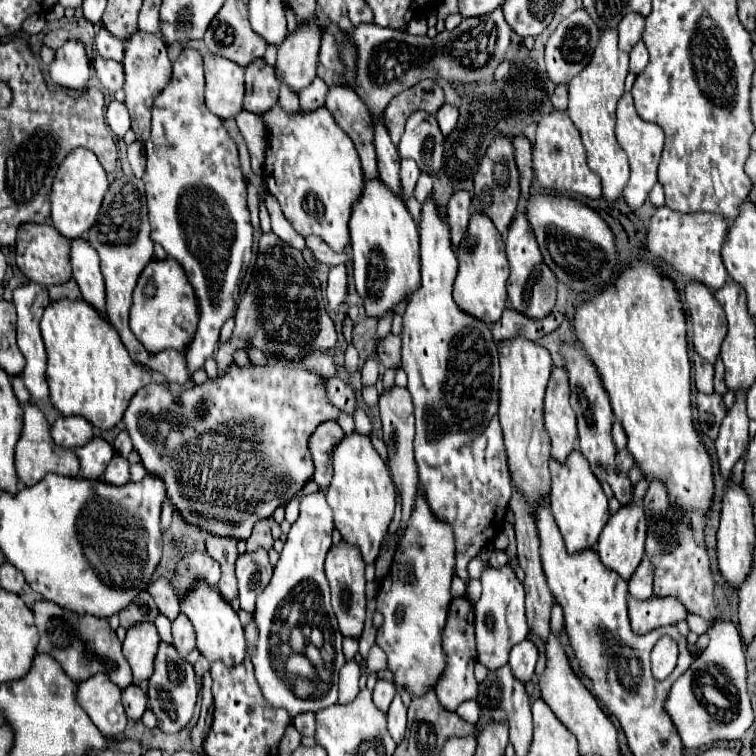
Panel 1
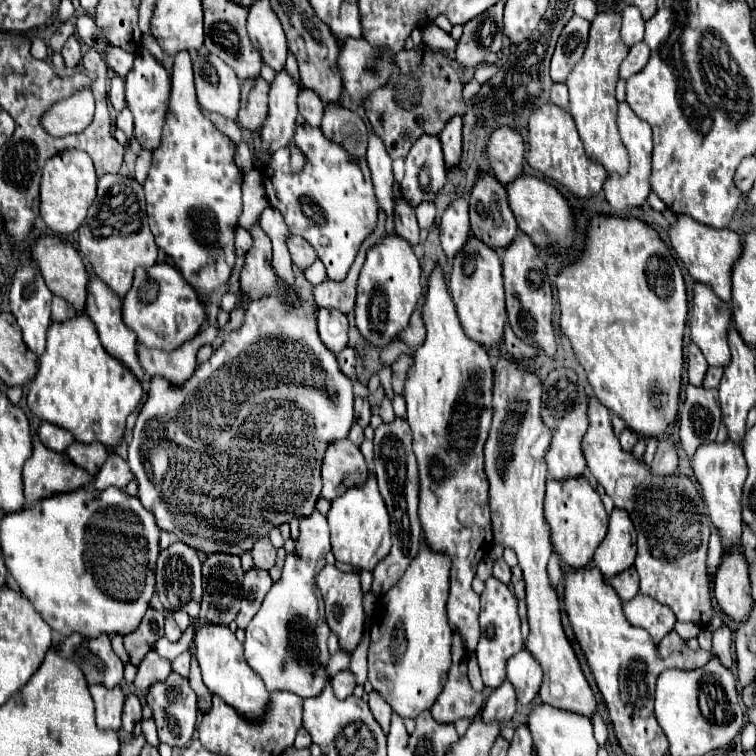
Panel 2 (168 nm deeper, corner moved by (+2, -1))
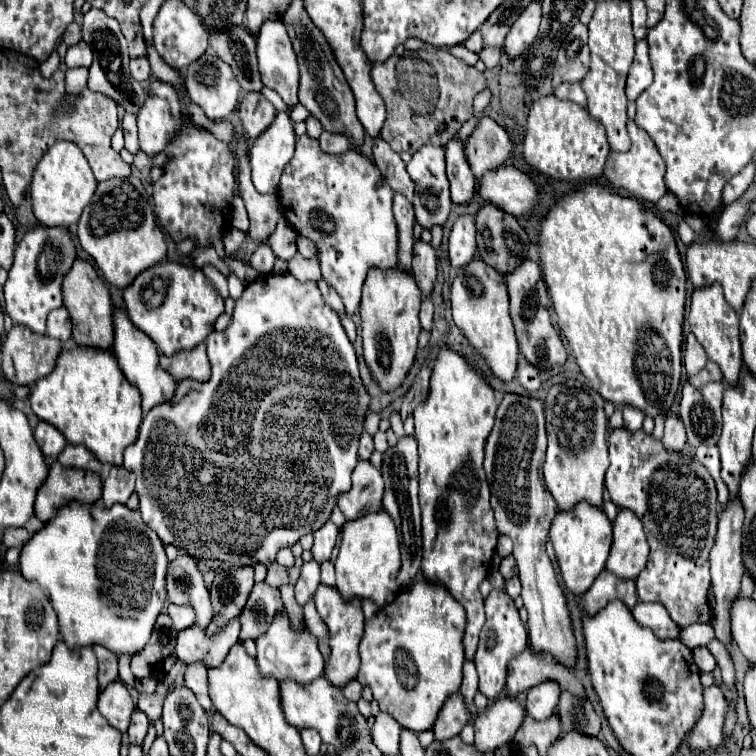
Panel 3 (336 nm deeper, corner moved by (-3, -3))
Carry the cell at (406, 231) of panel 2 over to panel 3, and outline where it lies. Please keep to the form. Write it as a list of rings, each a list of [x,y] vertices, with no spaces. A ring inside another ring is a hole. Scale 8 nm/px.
[[[418,242],[414,246],[414,262],[412,262],[412,272],[414,278],[418,282],[418,288],[422,292],[422,296],[430,296],[430,292],[434,290],[436,284],[436,250],[426,244],[426,242]]]

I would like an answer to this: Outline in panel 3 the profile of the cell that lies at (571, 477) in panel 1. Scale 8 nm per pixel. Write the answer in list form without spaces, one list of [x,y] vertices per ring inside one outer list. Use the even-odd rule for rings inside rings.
[[[580,502],[572,512],[556,514],[550,528],[550,538],[556,550],[556,560],[566,588],[572,594],[584,594],[592,586],[596,576],[604,570],[604,564],[608,560],[608,552],[612,544],[610,520],[602,512],[602,508],[594,508],[586,502]]]

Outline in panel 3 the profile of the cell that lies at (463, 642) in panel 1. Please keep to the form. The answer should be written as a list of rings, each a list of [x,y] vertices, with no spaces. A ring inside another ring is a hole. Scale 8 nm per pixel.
[[[454,694],[442,708],[432,732],[436,736],[436,740],[448,740],[452,736],[458,736],[460,730],[470,722],[470,714],[464,708],[462,696]]]

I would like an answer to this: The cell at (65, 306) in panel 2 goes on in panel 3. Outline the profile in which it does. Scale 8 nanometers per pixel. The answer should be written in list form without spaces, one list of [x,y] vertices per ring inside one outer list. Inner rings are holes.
[[[58,308],[58,310],[50,312],[46,336],[62,340],[62,342],[68,342],[72,338],[72,322],[70,322],[66,308]]]

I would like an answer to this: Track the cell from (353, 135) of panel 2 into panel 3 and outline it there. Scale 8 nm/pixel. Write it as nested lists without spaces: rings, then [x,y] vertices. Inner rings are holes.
[[[322,132],[318,142],[320,142],[320,148],[326,154],[344,154],[344,152],[348,152],[352,148],[348,138],[344,138],[340,134],[330,134],[330,132]]]

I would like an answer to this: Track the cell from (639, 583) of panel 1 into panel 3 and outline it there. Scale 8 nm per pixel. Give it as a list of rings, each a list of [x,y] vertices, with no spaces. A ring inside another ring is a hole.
[[[604,570],[596,578],[596,582],[590,586],[590,590],[580,598],[580,610],[582,614],[594,616],[612,600],[620,600],[628,608],[634,608],[638,602],[636,586],[634,586],[634,580],[616,578],[614,574]]]

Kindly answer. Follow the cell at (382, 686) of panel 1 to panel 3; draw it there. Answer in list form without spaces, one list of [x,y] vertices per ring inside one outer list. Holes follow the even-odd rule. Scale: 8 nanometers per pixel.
[[[380,712],[374,720],[372,738],[382,754],[398,754],[400,752],[400,726],[388,714]]]

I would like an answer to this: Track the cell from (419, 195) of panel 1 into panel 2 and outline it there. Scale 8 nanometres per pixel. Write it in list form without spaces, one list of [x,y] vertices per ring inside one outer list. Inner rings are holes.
[[[421,202],[417,208],[417,222],[421,228],[431,228],[435,222],[435,204],[433,202]]]

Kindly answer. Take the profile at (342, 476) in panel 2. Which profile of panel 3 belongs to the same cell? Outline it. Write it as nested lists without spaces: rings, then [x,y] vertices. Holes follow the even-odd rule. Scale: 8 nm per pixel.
[[[360,460],[352,472],[352,488],[338,496],[338,508],[348,520],[356,520],[368,512],[382,510],[384,480],[382,474],[366,460]]]

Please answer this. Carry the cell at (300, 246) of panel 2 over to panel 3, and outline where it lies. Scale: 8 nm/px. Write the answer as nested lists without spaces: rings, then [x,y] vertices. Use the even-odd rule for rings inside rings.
[[[280,220],[276,230],[272,232],[272,236],[268,236],[268,246],[272,248],[274,256],[278,260],[290,260],[298,250],[296,250],[296,230],[292,228],[292,224],[288,224],[288,220]]]

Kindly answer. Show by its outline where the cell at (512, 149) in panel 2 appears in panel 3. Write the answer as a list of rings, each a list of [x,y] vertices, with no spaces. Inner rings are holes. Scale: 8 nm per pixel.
[[[482,116],[474,128],[474,132],[464,142],[464,154],[468,156],[468,164],[476,178],[484,172],[494,170],[510,158],[512,140],[502,126],[498,126],[492,118]]]

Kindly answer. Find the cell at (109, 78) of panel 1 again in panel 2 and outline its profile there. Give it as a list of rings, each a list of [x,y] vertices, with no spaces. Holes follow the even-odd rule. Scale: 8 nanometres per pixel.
[[[119,74],[109,80],[109,100],[115,110],[121,110],[125,106],[125,82]]]

